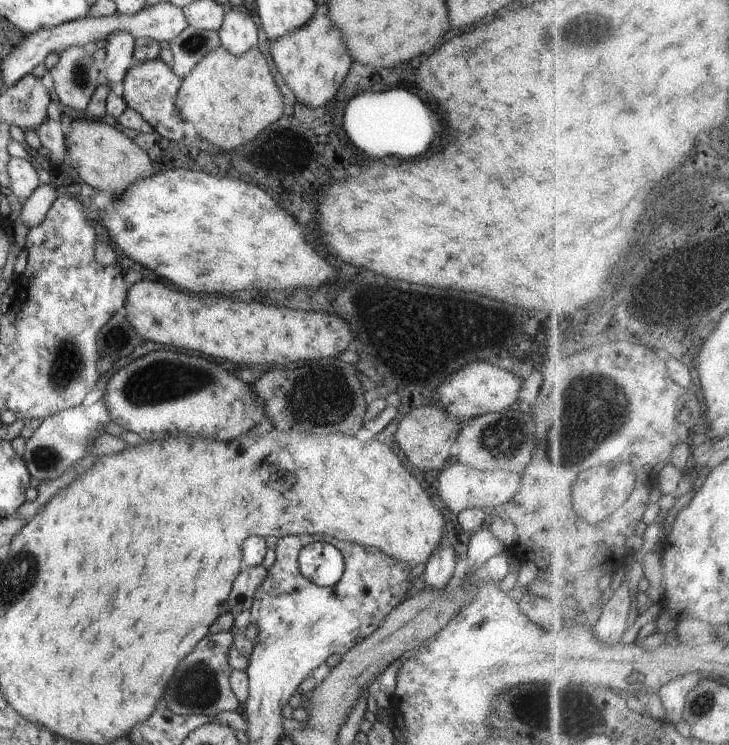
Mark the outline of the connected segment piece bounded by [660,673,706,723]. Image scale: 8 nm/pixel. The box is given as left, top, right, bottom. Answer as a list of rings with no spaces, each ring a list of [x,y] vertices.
[[[690,673],[680,679],[674,679],[660,689],[661,697],[664,699],[668,711],[668,722],[676,723],[685,720],[689,692],[704,678],[706,677],[700,673]]]

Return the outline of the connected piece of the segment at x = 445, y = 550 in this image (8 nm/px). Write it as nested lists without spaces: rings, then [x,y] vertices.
[[[447,539],[443,540],[427,560],[426,569],[423,572],[425,587],[439,589],[446,586],[453,576],[454,566],[458,560],[456,550]]]

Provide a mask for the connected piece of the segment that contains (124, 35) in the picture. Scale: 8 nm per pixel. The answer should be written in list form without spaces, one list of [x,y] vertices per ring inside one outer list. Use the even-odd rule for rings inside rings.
[[[116,31],[107,36],[107,56],[98,63],[99,71],[104,81],[108,81],[111,90],[120,90],[126,73],[135,65],[133,55],[135,49],[135,36],[128,31]]]

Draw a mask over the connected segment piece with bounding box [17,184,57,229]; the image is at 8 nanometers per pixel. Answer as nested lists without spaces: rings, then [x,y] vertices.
[[[38,185],[37,190],[24,201],[23,208],[17,209],[20,213],[18,218],[20,224],[24,224],[27,229],[39,225],[46,218],[52,203],[57,199],[55,189],[54,185]]]

